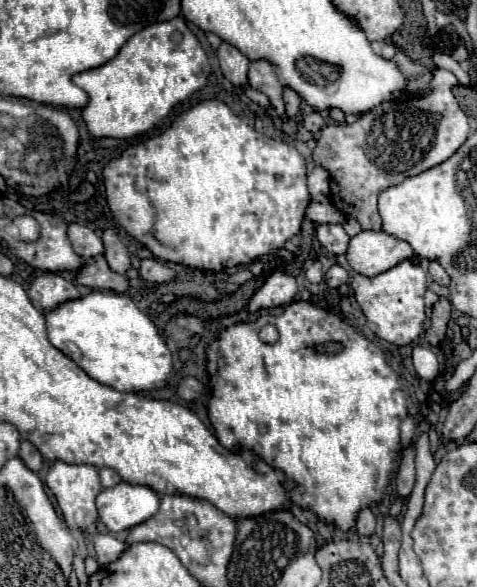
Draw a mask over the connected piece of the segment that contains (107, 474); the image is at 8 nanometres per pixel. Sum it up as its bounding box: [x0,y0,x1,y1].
[98,468,122,488]

